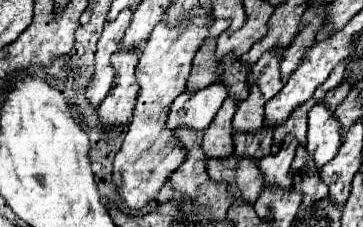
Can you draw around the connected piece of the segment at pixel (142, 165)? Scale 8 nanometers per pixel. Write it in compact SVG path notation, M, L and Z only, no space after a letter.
M192 17L188 19L188 23L176 27L168 27L164 23L156 25L136 65L140 91L136 97L132 123L124 133L124 143L116 153L114 171L112 171L112 185L120 193L126 207L132 211L138 211L150 201L154 201L160 187L168 181L170 173L184 161L184 149L180 141L176 141L174 133L168 131L164 123L172 101L186 87L192 59L198 47L202 45L204 37L208 37L210 25L212 25L212 17Z

